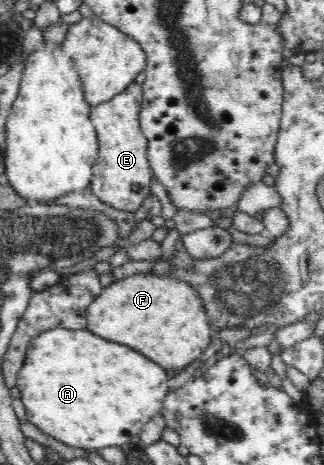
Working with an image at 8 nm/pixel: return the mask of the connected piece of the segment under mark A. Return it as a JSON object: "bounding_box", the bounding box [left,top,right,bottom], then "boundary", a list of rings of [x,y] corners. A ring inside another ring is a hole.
{"bounding_box":[17,328,169,448],"boundary":[[[52,328],[28,342],[26,358],[19,373],[17,387],[25,405],[28,421],[41,432],[77,448],[105,448],[129,443],[131,436],[139,436],[143,426],[162,412],[169,393],[169,376],[159,364],[142,356],[124,344],[105,340],[88,328],[67,330]]]}

